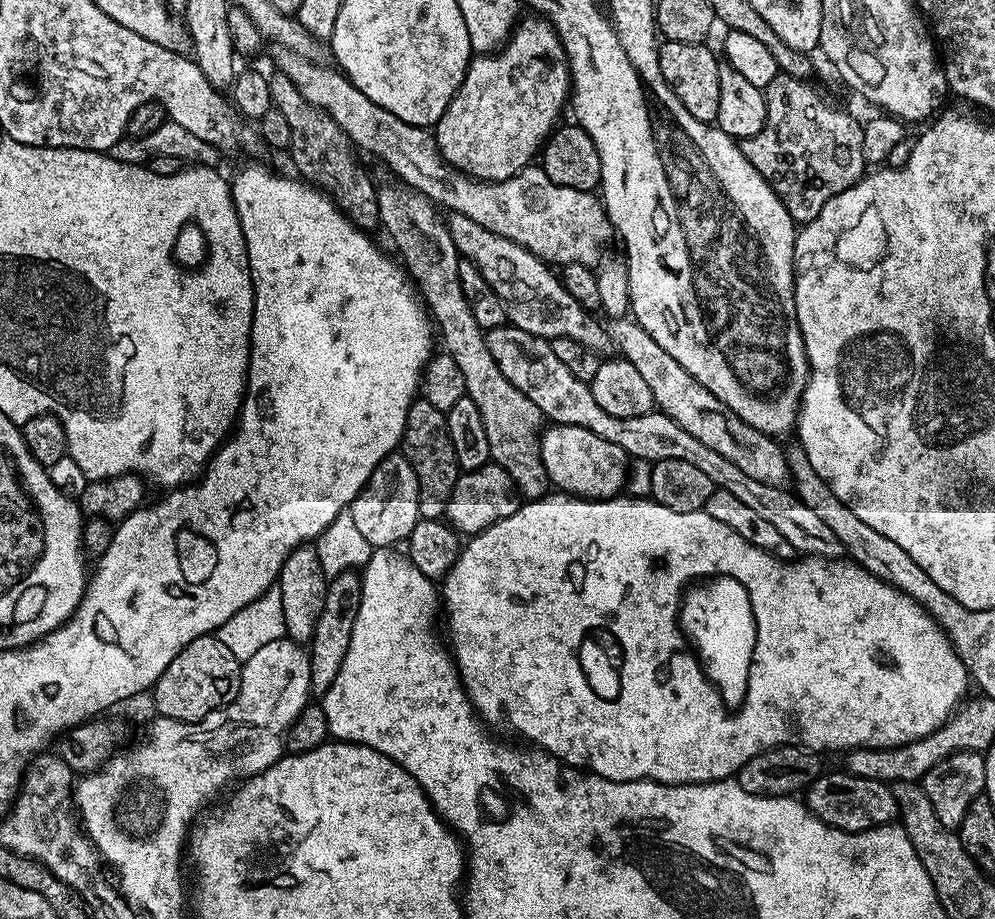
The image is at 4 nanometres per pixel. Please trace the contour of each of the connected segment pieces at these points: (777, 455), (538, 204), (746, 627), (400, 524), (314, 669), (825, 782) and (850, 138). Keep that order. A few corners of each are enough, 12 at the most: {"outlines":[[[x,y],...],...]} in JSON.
{"outlines":[[[635,320],[606,329],[653,405],[749,478],[789,487],[779,439],[686,374]],[[335,67],[275,69],[361,153],[441,209],[556,266],[614,240],[592,192],[540,166],[474,180],[429,129],[370,102]],[[549,494],[442,580],[481,721],[607,780],[897,748],[912,596]],[[402,454],[387,456],[351,506],[373,549],[407,541],[420,487]],[[355,571],[328,585],[310,641],[311,695],[323,698],[353,651],[362,608]],[[825,771],[806,790],[812,815],[843,832],[897,819],[885,781]],[[798,76],[739,141],[800,226],[866,172],[861,121]]]}

